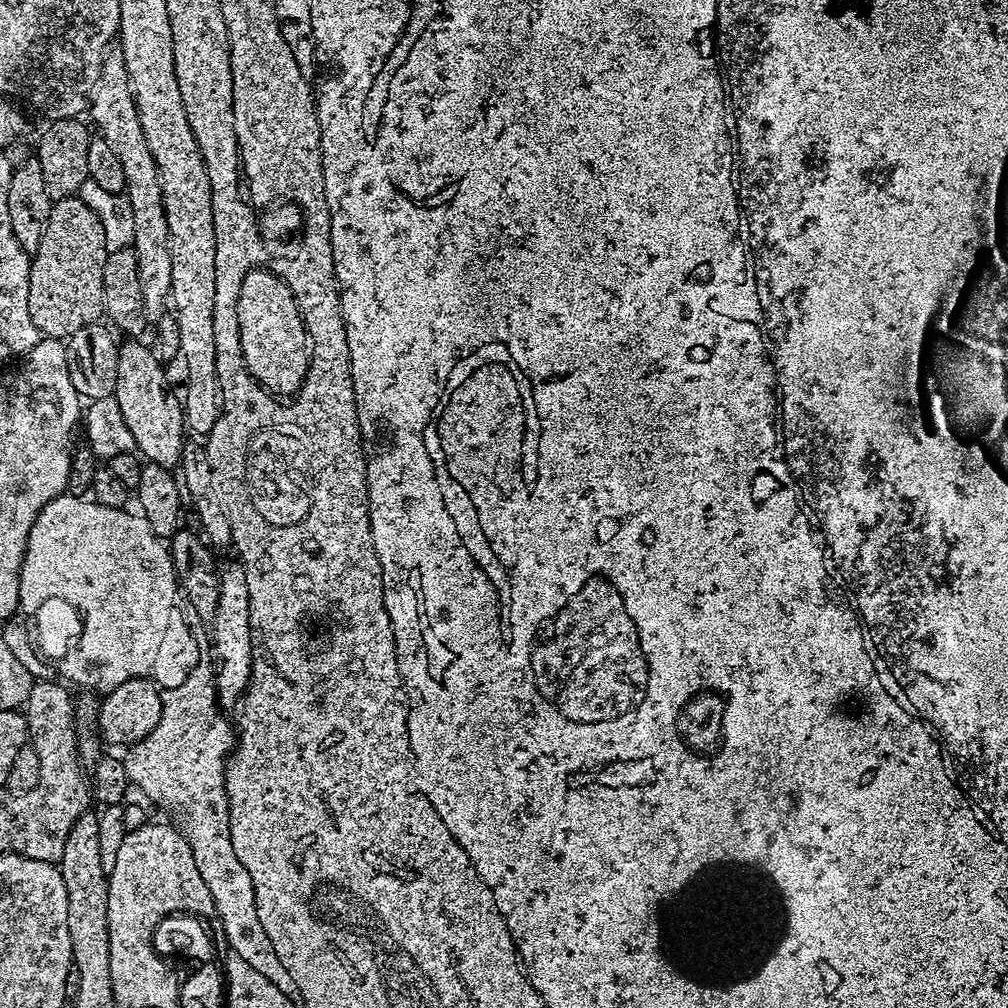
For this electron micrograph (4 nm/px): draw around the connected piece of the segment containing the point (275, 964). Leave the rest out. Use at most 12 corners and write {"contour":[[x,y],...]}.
{"contour":[[236,856],[206,886],[228,948],[270,978],[294,985],[278,962],[254,902],[254,882]]}

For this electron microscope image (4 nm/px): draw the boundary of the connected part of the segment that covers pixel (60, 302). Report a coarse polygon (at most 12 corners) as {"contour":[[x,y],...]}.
{"contour":[[55,201],[30,263],[30,318],[67,341],[104,316],[102,222]]}

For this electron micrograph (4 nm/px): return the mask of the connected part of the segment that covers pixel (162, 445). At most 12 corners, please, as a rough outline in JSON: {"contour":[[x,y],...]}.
{"contour":[[123,341],[114,395],[147,463],[172,470],[181,397],[148,344]]}

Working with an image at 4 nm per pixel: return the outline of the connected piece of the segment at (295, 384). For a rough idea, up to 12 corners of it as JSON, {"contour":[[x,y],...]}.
{"contour":[[241,280],[248,373],[277,398],[308,376],[310,330],[286,282]]}

